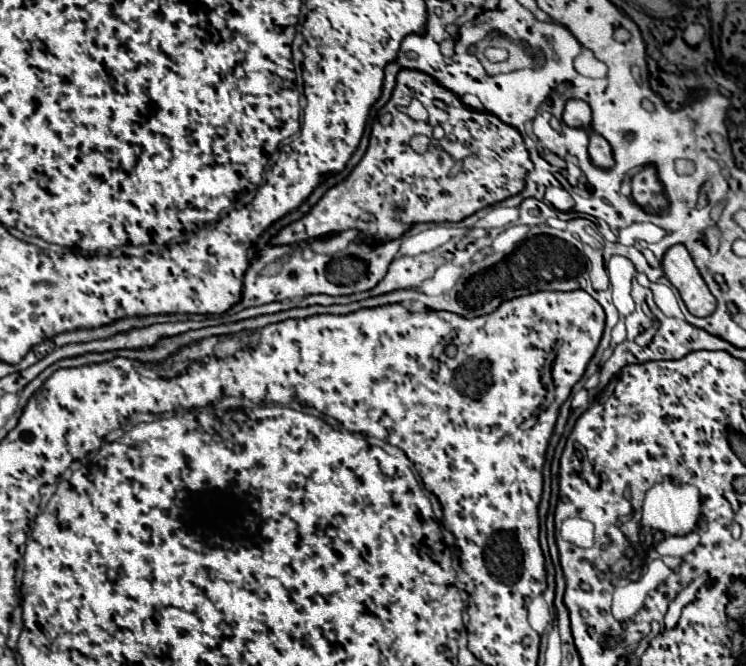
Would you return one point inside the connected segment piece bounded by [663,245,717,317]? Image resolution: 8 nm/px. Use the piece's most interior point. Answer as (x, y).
(678, 265)

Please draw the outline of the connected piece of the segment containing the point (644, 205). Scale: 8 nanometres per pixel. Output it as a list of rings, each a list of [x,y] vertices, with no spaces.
[[[643,165],[631,179],[631,199],[647,213],[663,213],[669,205],[655,165]]]

